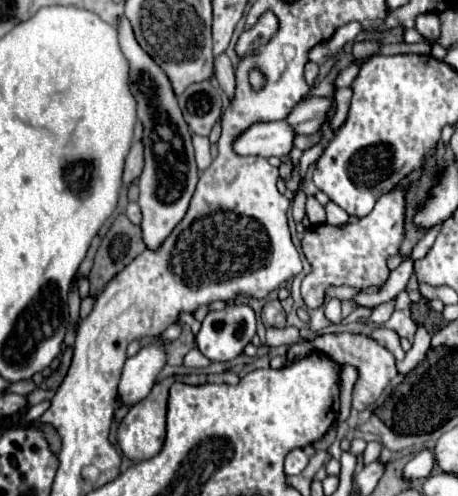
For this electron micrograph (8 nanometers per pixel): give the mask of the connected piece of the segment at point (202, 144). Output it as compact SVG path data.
M193 135L193 147L195 147L195 159L197 159L197 167L199 171L207 169L211 165L211 153L209 153L209 139L201 137L201 135Z

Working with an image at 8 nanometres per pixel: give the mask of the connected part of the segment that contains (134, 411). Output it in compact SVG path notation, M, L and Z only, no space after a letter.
M167 377L163 381L157 381L151 389L151 393L135 403L129 413L123 417L123 421L119 423L119 431L117 431L117 441L121 451L133 459L133 461L143 461L149 457L155 457L165 441L165 415L167 415L167 397L169 397L169 387L175 383L173 377Z

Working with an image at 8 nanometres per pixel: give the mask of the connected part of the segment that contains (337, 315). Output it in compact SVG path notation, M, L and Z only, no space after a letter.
M333 297L327 305L325 305L325 315L331 323L341 323L341 301L337 297Z

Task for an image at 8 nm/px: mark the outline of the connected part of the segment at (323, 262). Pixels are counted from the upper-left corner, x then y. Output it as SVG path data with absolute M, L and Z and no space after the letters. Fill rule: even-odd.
M397 189L393 193L385 193L377 199L373 211L357 221L349 221L341 227L335 225L315 225L305 231L301 239L301 249L311 263L313 271L305 277L301 285L303 301L309 309L319 309L325 297L327 287L349 285L355 289L381 287L389 269L385 265L387 257L399 255L399 245L403 241L403 219L405 219L405 193Z

